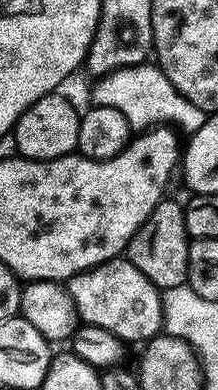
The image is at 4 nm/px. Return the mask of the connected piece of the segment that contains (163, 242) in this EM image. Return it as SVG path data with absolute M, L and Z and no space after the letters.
M160 200L153 212L139 226L138 232L132 236L127 245L125 257L133 263L141 273L158 286L160 291L177 288L187 280L187 265L189 264L189 248L192 239L187 236L183 206L180 203Z

